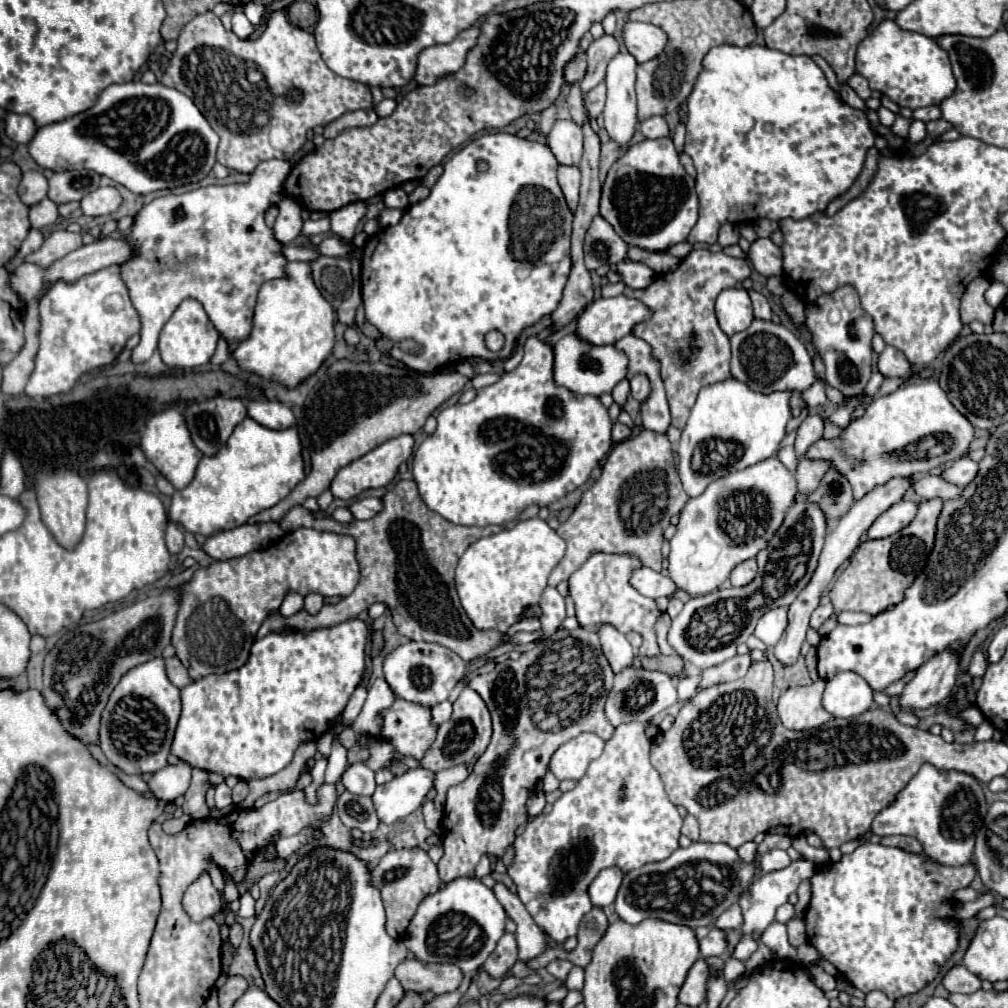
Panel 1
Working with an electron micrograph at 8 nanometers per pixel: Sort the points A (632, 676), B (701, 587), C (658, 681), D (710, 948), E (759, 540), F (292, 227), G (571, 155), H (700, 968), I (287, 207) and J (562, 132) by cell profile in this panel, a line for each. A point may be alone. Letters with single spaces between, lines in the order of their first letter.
A C
B E
D
F I
G J
H

